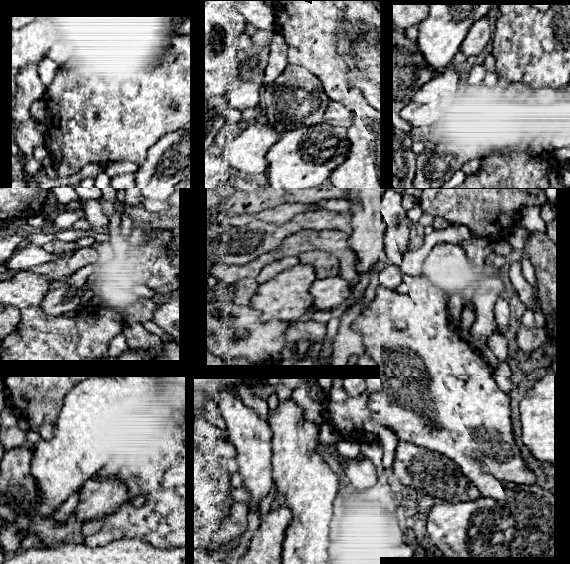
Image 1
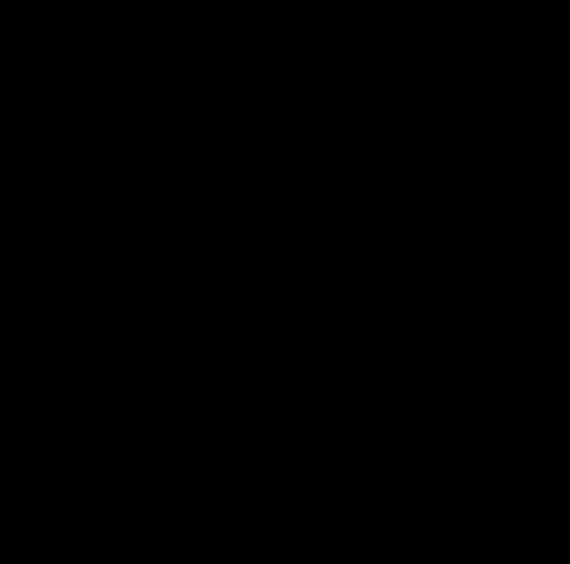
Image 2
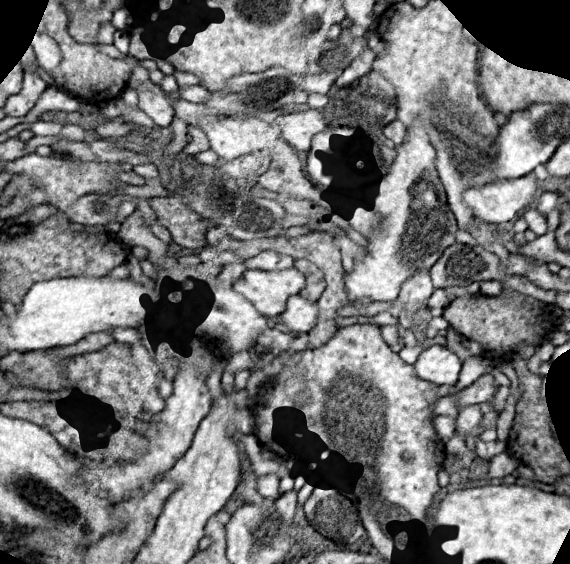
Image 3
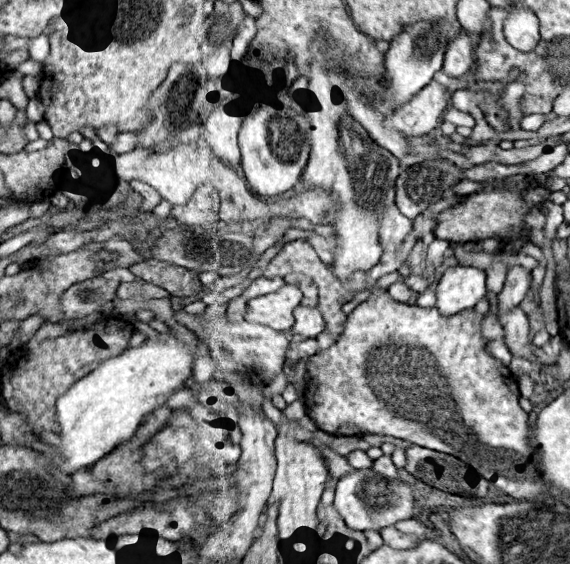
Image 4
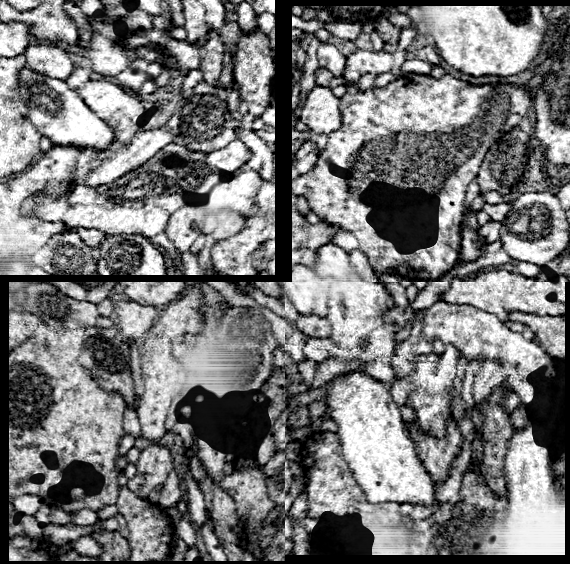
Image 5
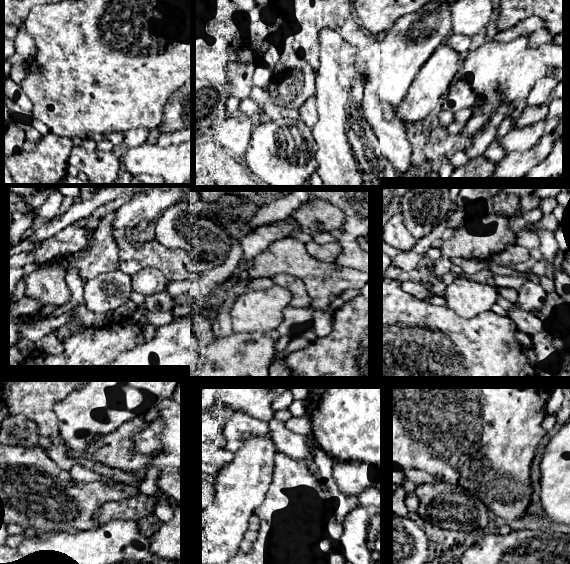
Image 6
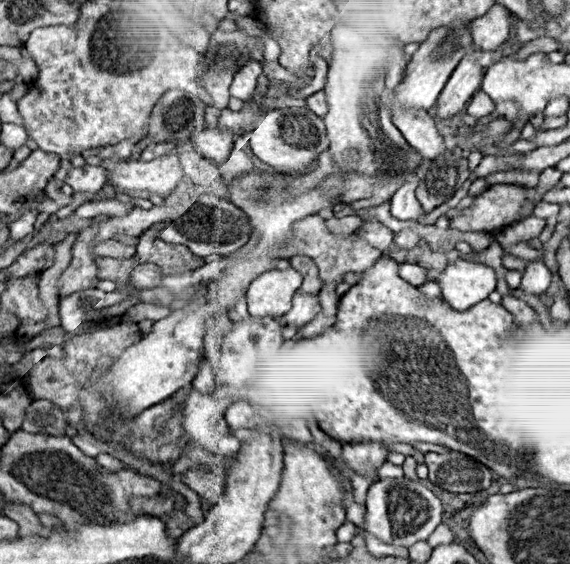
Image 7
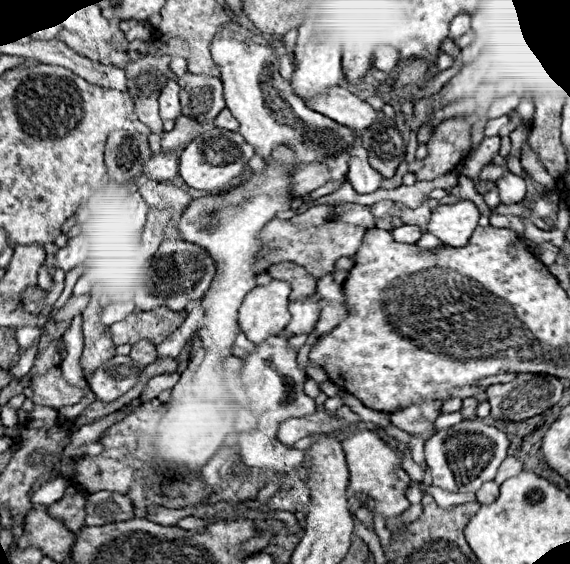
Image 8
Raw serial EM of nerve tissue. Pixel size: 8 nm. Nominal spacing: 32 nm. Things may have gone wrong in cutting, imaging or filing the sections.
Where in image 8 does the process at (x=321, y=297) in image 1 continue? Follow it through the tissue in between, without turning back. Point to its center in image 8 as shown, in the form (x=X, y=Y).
(x=305, y=314)

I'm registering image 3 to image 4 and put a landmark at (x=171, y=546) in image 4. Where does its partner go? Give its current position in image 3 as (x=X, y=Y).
(x=58, y=449)

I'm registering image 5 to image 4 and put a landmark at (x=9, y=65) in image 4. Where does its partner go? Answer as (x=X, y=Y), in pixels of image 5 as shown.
(x=38, y=538)

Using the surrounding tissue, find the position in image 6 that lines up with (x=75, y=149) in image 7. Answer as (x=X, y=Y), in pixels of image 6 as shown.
(x=87, y=133)

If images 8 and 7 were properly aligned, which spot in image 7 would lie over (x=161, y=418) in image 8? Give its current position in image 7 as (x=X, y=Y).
(x=131, y=346)

